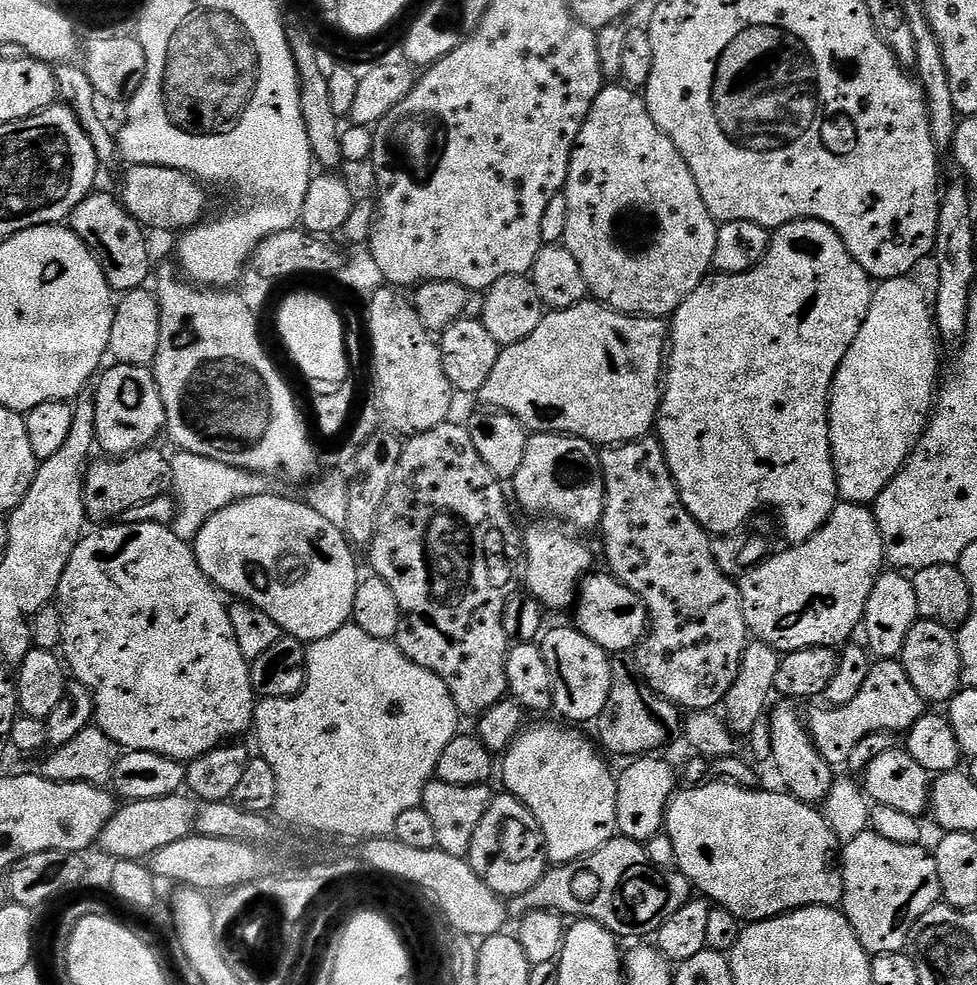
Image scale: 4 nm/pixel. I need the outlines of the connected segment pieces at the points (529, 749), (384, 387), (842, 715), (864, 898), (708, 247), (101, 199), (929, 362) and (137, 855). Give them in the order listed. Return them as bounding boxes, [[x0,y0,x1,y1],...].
[[502,724,617,865],[372,286,454,438],[807,659,926,766],[840,830,942,957],[563,86,718,318],[70,191,153,294],[828,276,940,505],[98,795,195,862]]

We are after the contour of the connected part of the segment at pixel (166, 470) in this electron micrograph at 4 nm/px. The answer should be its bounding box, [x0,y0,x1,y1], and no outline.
[84,446,172,521]

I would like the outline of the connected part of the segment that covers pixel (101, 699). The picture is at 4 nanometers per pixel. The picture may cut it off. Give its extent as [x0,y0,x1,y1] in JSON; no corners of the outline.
[58,522,258,762]

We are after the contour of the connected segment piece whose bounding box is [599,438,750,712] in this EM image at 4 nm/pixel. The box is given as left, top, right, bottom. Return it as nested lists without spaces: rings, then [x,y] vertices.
[[[659,439],[631,440],[629,444],[605,447],[600,452],[600,465],[604,471],[604,516],[600,519],[599,531],[604,532],[604,560],[608,563],[605,565],[607,571],[618,578],[618,582],[622,582],[630,590],[634,590],[634,594],[638,594],[638,598],[642,598],[642,602],[648,611],[650,627],[644,641],[634,650],[635,667],[645,684],[648,684],[662,698],[666,698],[677,708],[691,710],[692,712],[707,712],[719,709],[724,703],[730,686],[734,686],[734,678],[738,678],[740,659],[746,650],[746,646],[750,643],[750,633],[746,626],[737,581],[733,577],[722,574],[722,570],[718,570],[718,562],[714,562],[714,554],[712,553],[713,537],[705,532],[704,528],[686,510],[686,506],[678,494],[678,486],[670,474],[670,466],[666,462],[666,454],[662,450]]]

